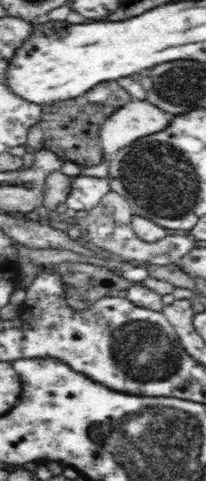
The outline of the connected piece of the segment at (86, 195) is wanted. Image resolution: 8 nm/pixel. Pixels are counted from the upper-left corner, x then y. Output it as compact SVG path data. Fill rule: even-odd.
M87 176L71 177L71 190L65 204L74 211L91 210L111 191L107 179Z

